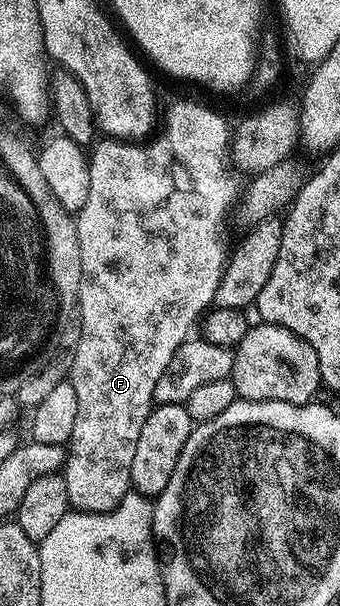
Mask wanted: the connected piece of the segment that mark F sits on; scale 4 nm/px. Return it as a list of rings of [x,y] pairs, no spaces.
[[[174,102],[170,111],[165,111],[164,125],[160,133],[145,144],[135,144],[130,140],[102,140],[93,147],[90,159],[90,180],[88,182],[88,200],[84,200],[84,208],[77,211],[78,243],[80,244],[80,264],[82,280],[78,283],[76,307],[82,317],[80,321],[80,340],[74,349],[74,359],[70,369],[69,382],[76,388],[76,424],[72,428],[72,436],[68,443],[64,463],[64,477],[68,484],[68,500],[75,511],[91,516],[105,516],[109,510],[116,508],[126,494],[131,493],[130,473],[132,472],[132,456],[136,456],[136,440],[140,440],[140,428],[144,428],[144,420],[148,420],[154,401],[154,389],[160,376],[172,364],[176,357],[176,348],[191,337],[190,325],[197,323],[205,311],[211,309],[216,288],[220,285],[227,261],[227,249],[222,248],[222,224],[226,213],[231,213],[240,194],[240,186],[230,179],[226,171],[228,147],[232,142],[232,130],[226,122],[210,106],[201,106],[198,102]]]

